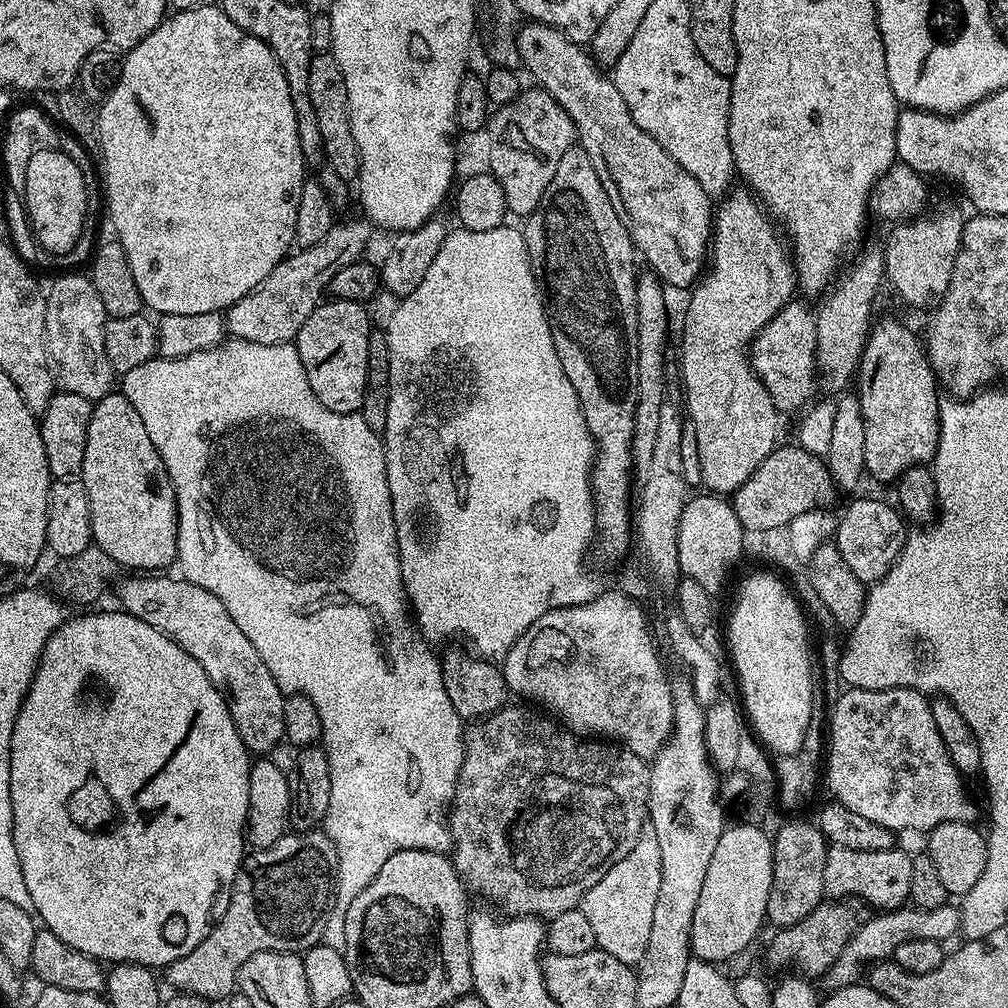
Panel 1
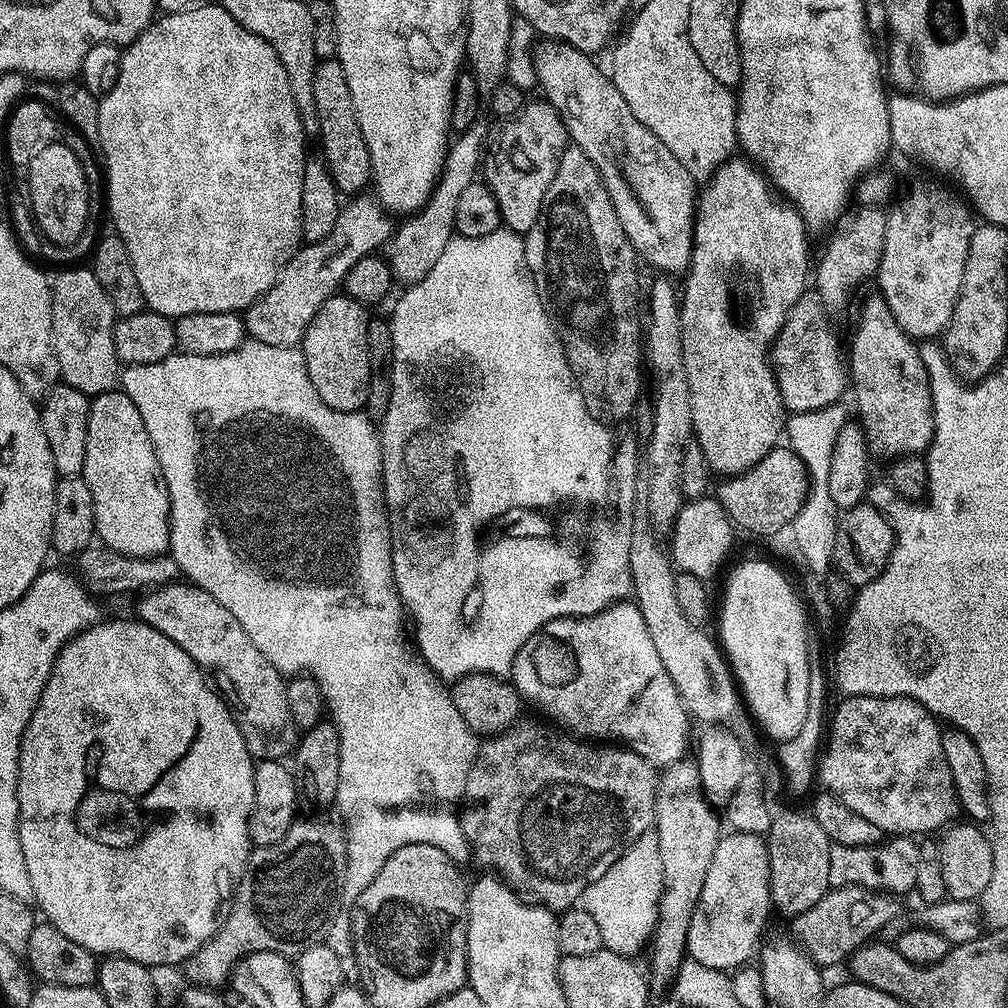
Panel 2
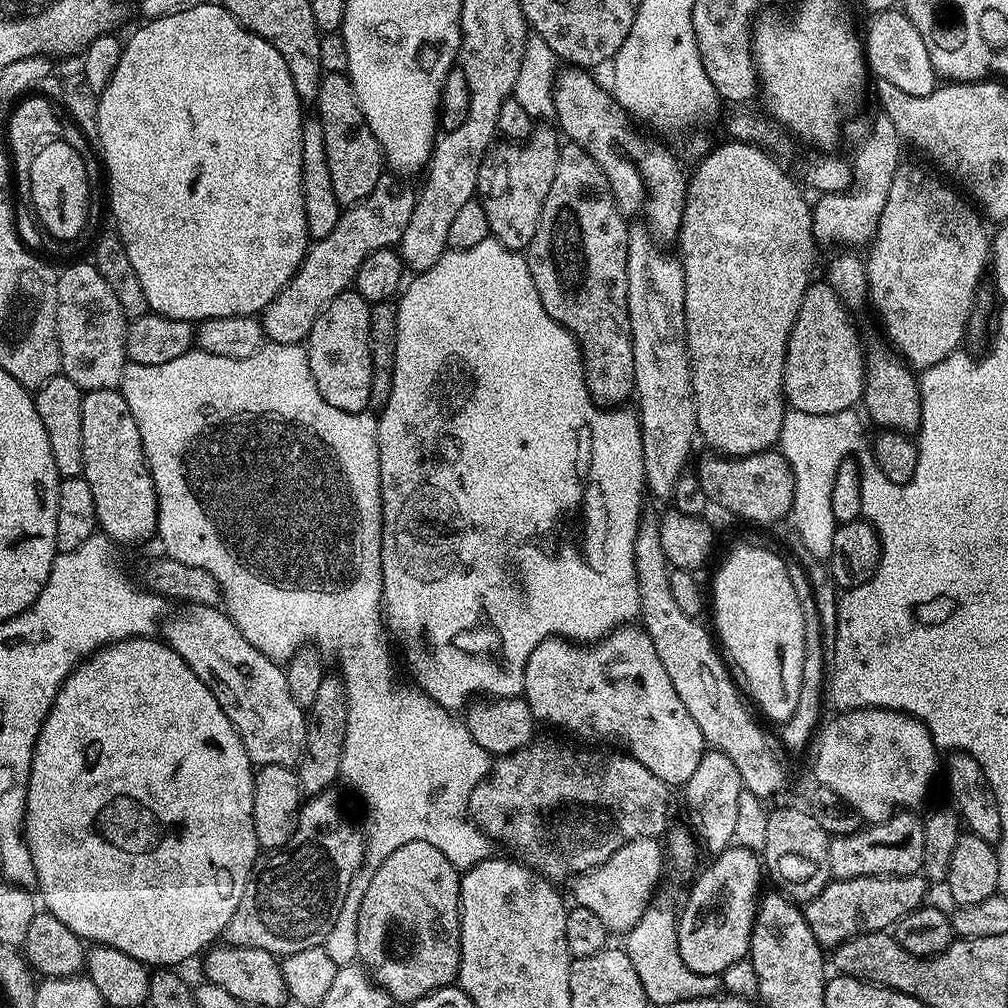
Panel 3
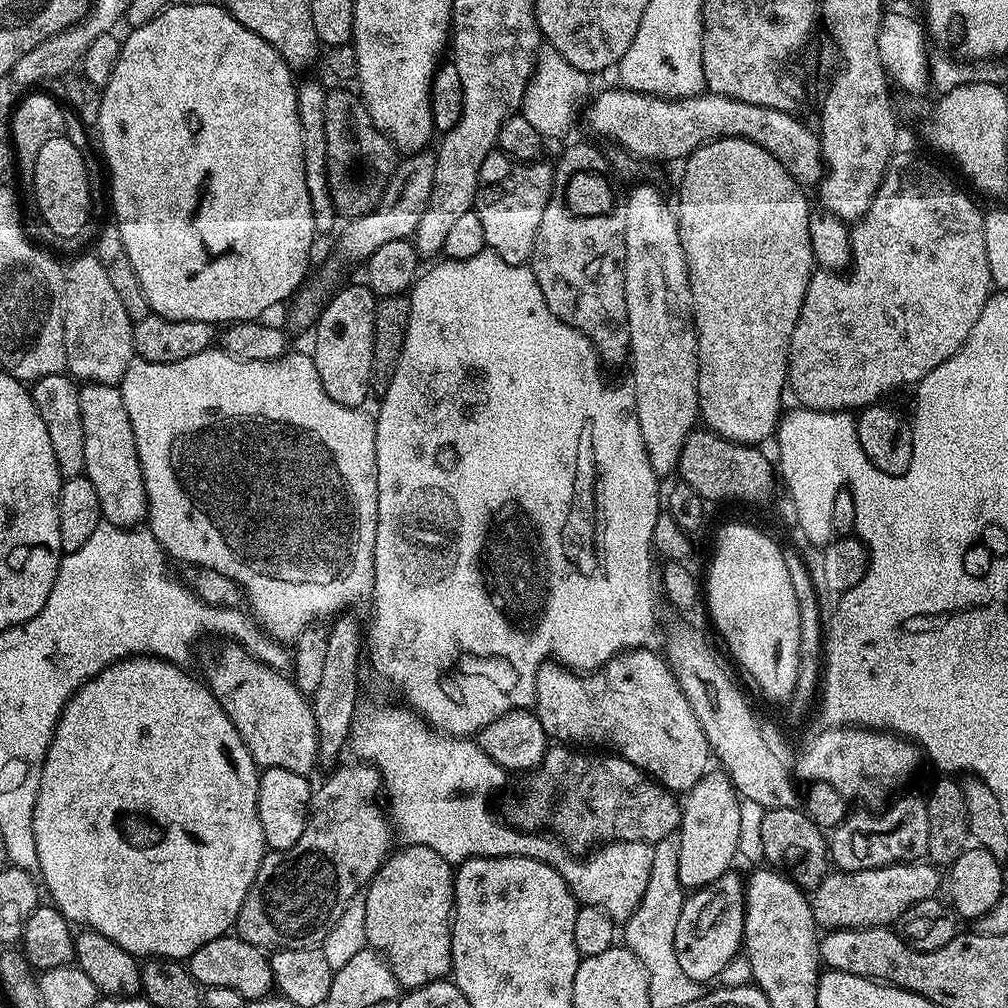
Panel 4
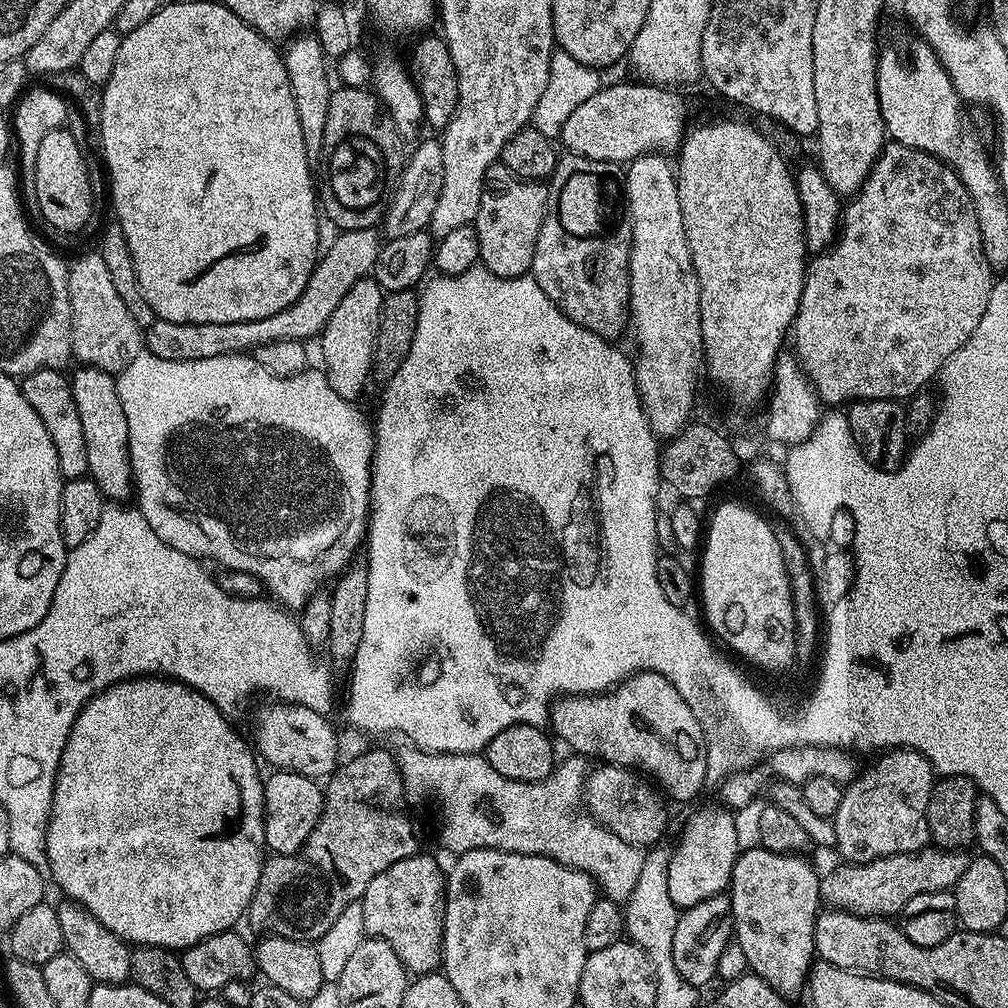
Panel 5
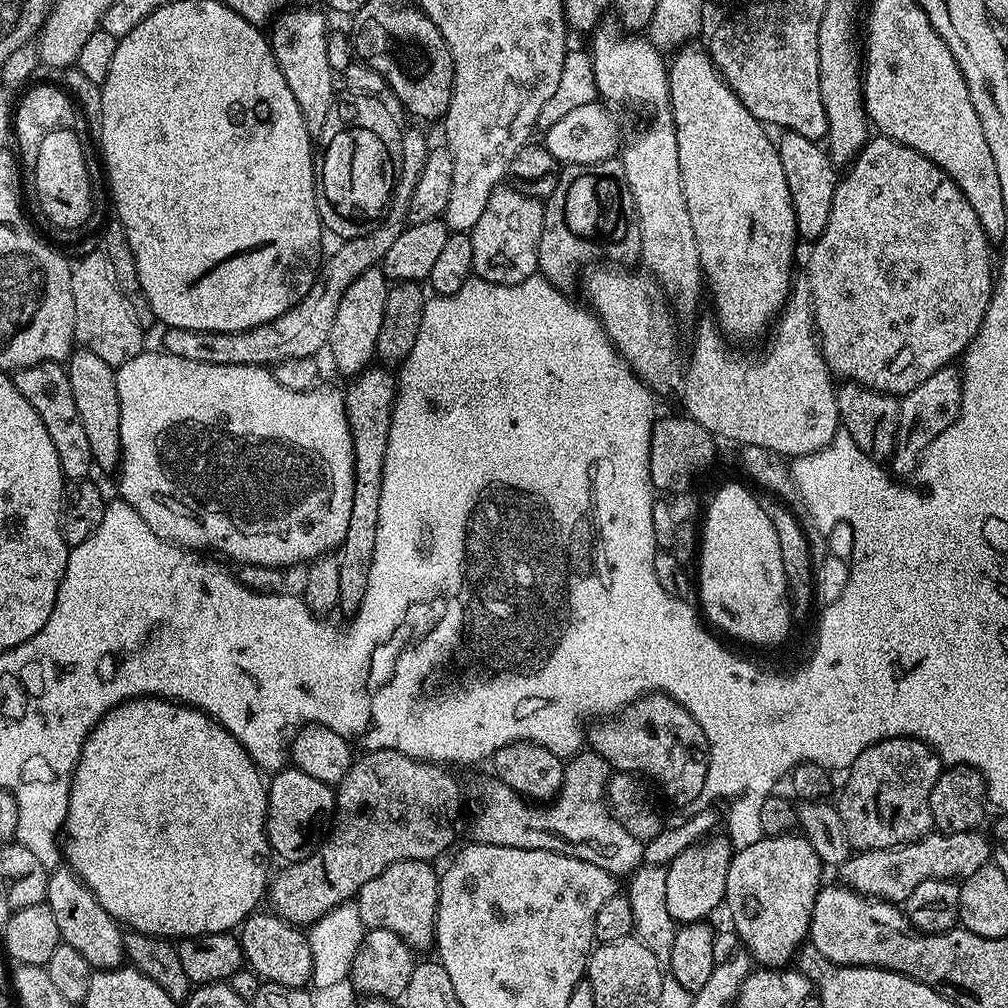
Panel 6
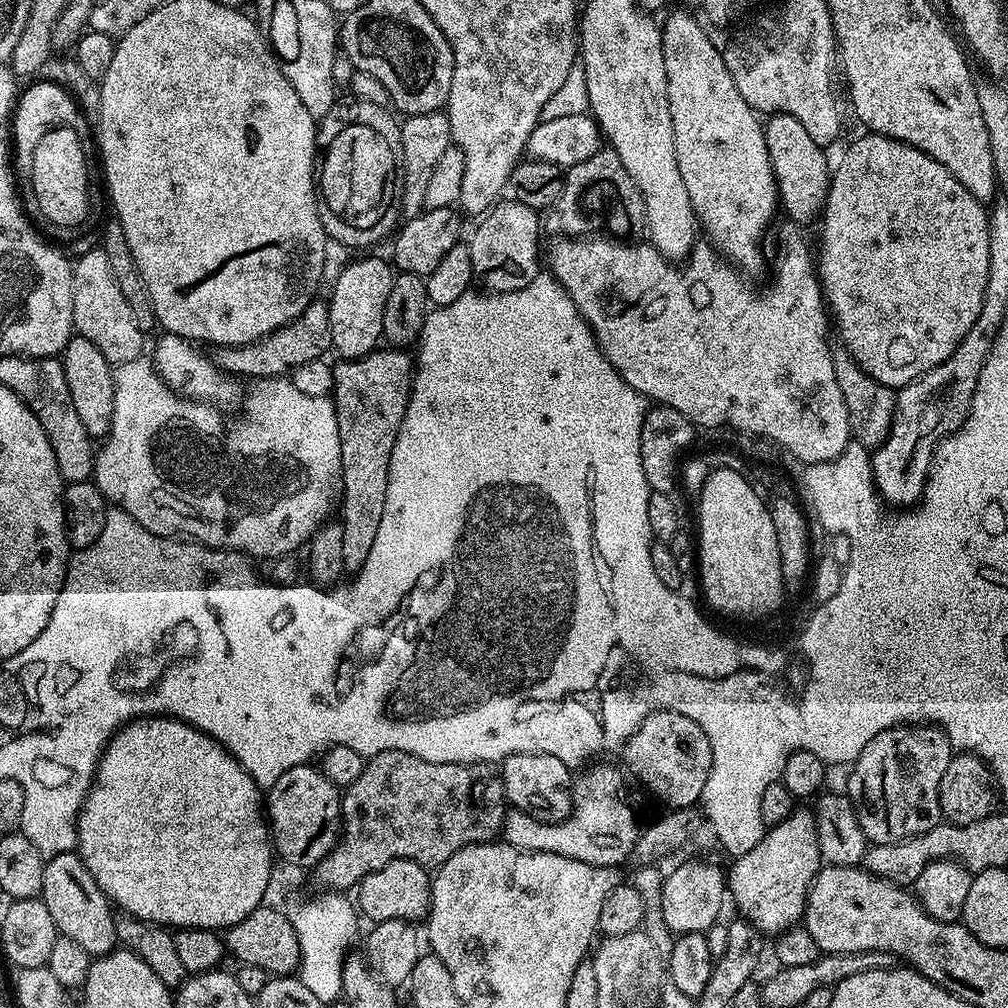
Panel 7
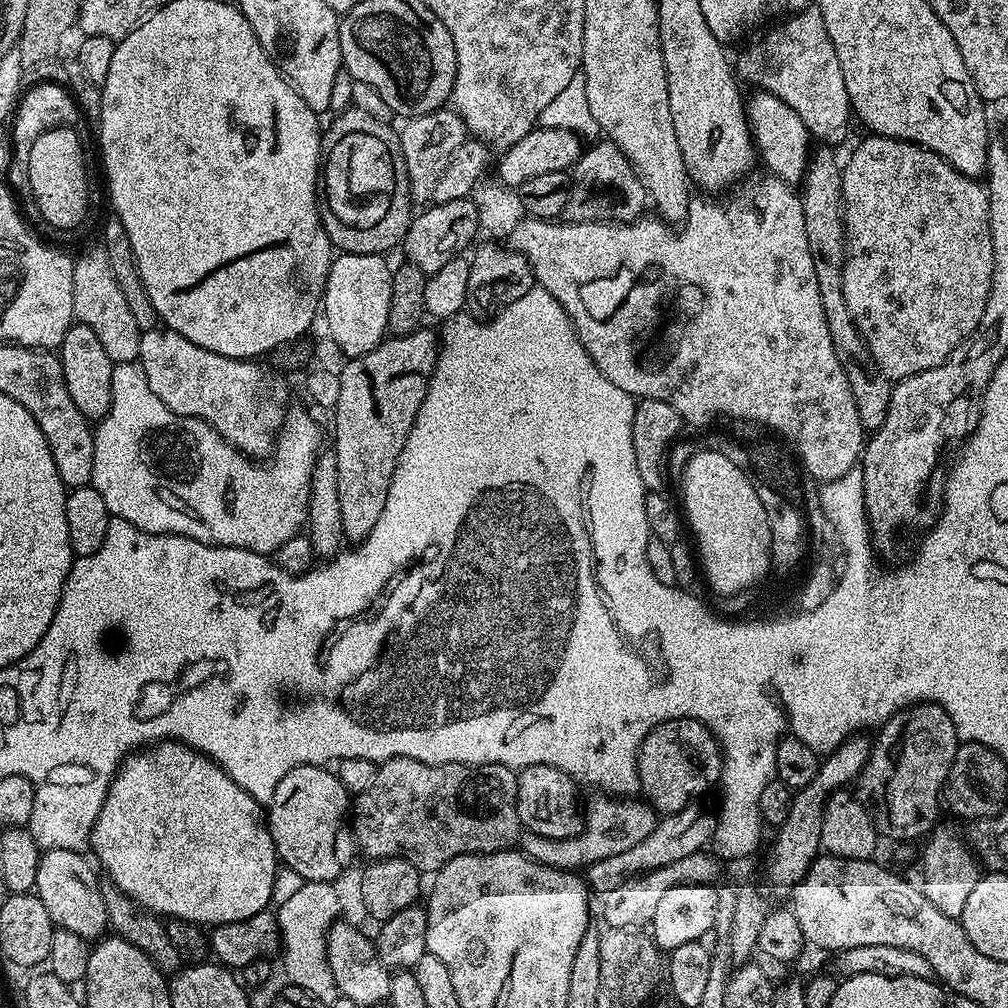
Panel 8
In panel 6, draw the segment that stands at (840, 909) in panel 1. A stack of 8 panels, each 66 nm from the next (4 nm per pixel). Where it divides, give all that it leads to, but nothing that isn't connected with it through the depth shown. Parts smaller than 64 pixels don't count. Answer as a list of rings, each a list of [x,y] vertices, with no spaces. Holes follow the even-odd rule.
[[[983,831],[937,832],[902,844],[898,848],[853,851],[848,859],[838,865],[839,879],[863,896],[889,902],[903,902],[914,894],[924,880],[950,880],[963,882],[974,870],[992,860],[992,841]]]

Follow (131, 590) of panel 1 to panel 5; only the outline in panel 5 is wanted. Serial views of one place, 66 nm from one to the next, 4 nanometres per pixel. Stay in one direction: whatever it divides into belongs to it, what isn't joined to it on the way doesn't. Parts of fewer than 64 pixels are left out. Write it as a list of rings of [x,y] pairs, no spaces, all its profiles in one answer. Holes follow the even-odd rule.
[[[268,702],[261,710],[260,721],[256,724],[254,748],[259,759],[263,763],[265,760],[266,763],[273,764],[273,769],[302,774],[315,781],[331,776],[341,763],[342,755],[340,756],[340,740],[328,719],[325,713],[310,710],[304,704]]]

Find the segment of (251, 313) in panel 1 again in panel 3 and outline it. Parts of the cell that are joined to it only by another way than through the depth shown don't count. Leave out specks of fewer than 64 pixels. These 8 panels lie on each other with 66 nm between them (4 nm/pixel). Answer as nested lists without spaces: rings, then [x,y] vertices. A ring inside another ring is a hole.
[[[382,178],[367,200],[341,211],[338,226],[334,230],[330,230],[330,234],[326,234],[326,238],[315,241],[309,247],[308,253],[304,255],[304,261],[300,263],[300,269],[292,275],[286,287],[268,303],[268,307],[262,313],[262,323],[265,337],[271,343],[304,344],[318,314],[322,314],[322,310],[330,302],[334,302],[334,298],[338,298],[338,294],[349,291],[353,287],[362,262],[366,262],[366,258],[370,254],[374,254],[374,250],[399,245],[402,234],[406,234],[406,226],[410,223],[410,214],[414,214],[417,193],[411,192],[408,188],[399,188],[394,181],[388,179]]]

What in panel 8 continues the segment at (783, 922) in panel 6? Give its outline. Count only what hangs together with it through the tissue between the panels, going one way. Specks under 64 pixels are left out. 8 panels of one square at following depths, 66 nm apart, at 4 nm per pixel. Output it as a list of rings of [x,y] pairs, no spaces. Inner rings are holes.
[[[853,734],[832,752],[821,759],[818,774],[793,795],[790,814],[786,822],[778,826],[780,832],[772,844],[772,853],[768,856],[768,876],[776,884],[794,886],[810,870],[817,856],[821,855],[820,839],[822,838],[822,818],[832,793],[841,791],[860,779],[860,772],[866,766],[872,752],[873,741],[864,734]]]

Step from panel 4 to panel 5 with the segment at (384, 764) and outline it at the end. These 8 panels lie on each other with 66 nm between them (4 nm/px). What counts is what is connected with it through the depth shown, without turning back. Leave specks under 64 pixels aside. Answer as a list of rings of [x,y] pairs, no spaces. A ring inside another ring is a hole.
[[[415,746],[409,749],[398,756],[404,787],[411,795],[436,796],[440,803],[440,844],[452,854],[489,848],[545,856],[585,872],[607,899],[617,902],[626,902],[634,886],[638,886],[644,852],[582,811],[590,771],[585,757],[568,754],[552,769],[546,782],[523,784],[502,778],[484,754],[450,756],[422,752]]]

